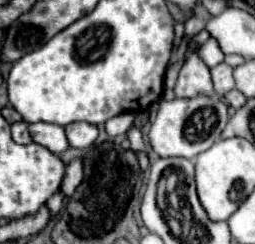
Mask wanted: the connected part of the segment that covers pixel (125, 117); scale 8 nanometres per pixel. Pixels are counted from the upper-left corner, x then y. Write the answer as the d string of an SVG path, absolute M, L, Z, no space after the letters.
M121 113L121 115L117 115L105 123L105 131L109 137L115 137L115 135L123 135L131 125L133 125L133 115Z

